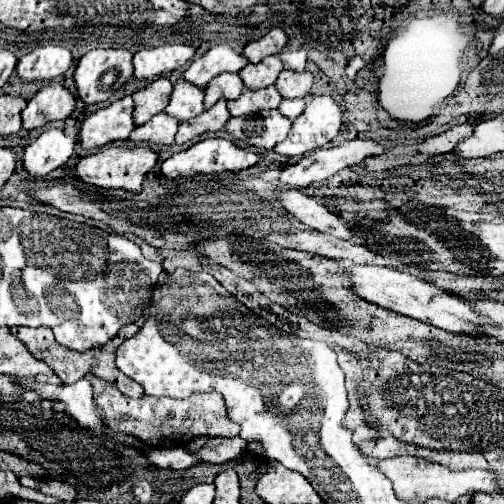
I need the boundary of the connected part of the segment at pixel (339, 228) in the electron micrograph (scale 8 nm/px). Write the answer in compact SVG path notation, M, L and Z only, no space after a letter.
M282 189L278 191L276 199L288 213L292 213L304 225L340 239L350 237L348 225L338 215L330 213L318 197L310 197L298 189Z

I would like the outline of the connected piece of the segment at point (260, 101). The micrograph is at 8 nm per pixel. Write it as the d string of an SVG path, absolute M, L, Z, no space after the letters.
M274 85L264 89L244 89L238 99L228 101L228 111L236 115L248 115L260 109L278 109L282 97Z

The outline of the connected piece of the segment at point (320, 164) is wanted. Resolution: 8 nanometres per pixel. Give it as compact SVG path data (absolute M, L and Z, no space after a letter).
M350 139L330 149L316 149L304 155L296 165L282 169L280 183L282 187L308 187L336 175L344 167L362 163L370 155L380 155L386 149L386 143L374 139Z

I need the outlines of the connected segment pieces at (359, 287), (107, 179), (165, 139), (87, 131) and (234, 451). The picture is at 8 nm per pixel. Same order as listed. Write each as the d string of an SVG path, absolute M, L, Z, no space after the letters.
M352 263L348 269L348 277L352 281L352 291L356 291L362 299L376 303L380 307L386 307L390 311L402 313L406 317L412 319L420 319L424 323L436 325L440 329L446 329L450 333L464 333L464 335L482 335L478 331L478 325L488 323L488 319L476 315L468 303L464 299L460 299L458 295L452 295L448 291L442 291L440 287L436 287L430 281L418 279L414 275L410 275L404 269L396 269L396 267L380 267L380 265L360 265L360 263Z
M108 147L94 155L82 157L76 165L76 177L104 189L140 191L144 175L158 163L158 153L150 147Z
M164 111L154 115L148 123L136 127L130 133L130 141L156 141L156 143L164 143L164 145L172 145L174 143L174 135L178 131L178 121L172 115L166 115Z
M130 95L110 103L104 109L94 111L82 123L80 137L78 137L80 145L92 149L92 147L106 145L110 141L126 139L128 133L136 127L132 119L132 111L134 111L134 101Z
M216 437L210 439L202 449L198 449L198 457L208 463L226 463L236 459L246 449L246 443L242 437Z

